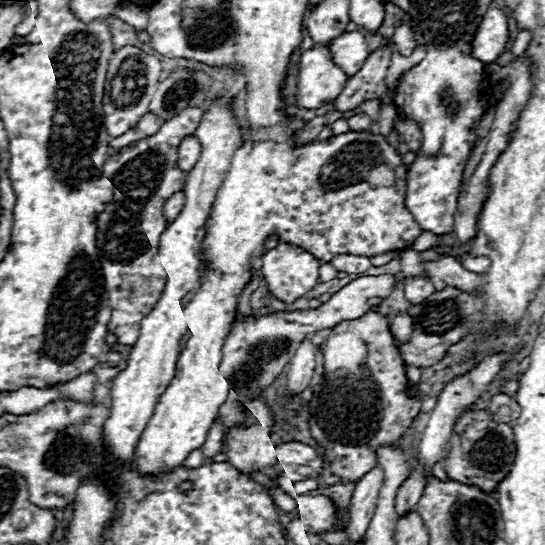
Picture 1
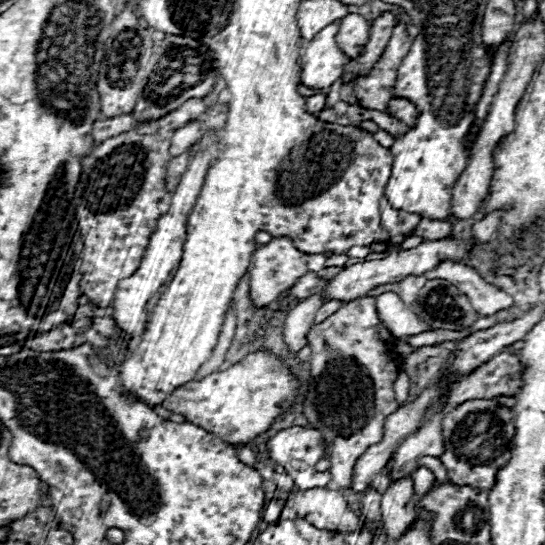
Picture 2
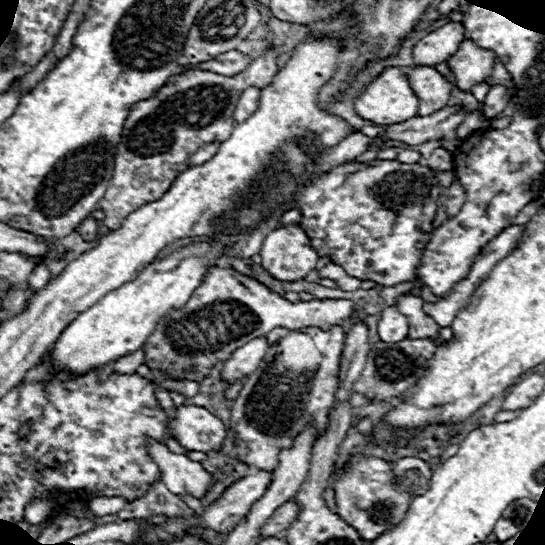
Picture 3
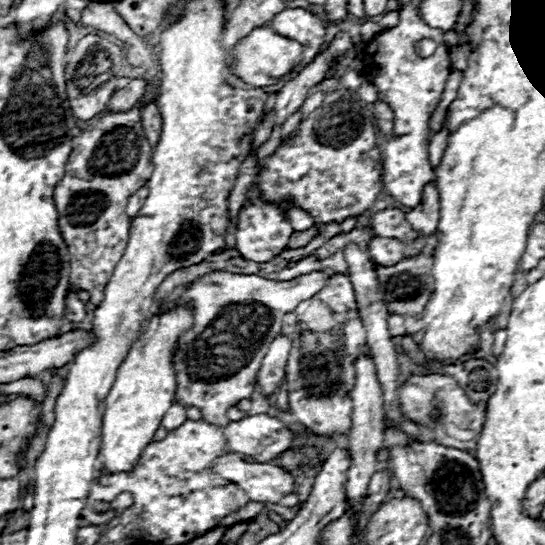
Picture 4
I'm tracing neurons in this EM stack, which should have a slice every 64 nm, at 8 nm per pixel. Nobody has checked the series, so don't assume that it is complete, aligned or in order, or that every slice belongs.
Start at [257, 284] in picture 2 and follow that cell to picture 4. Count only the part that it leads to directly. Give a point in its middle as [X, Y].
[263, 232]

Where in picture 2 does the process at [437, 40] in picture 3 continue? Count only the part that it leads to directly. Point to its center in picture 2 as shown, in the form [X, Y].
[318, 12]

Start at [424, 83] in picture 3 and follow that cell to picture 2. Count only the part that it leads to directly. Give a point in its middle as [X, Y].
[354, 30]

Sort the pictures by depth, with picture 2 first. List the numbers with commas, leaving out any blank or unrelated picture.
2, 1, 3, 4

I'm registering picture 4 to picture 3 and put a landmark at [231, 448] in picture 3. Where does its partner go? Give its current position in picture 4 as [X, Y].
[307, 437]

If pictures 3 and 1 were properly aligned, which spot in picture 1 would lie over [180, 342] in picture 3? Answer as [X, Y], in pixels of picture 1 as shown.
[243, 414]

